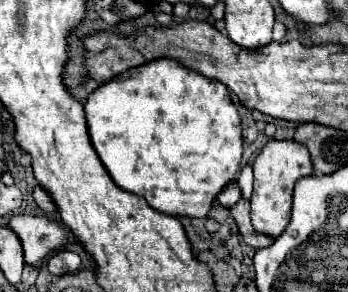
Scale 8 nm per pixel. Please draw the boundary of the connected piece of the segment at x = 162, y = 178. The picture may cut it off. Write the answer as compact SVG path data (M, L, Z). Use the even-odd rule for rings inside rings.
M151 60L151 64L143 64L139 68L133 68L131 72L123 72L123 76L115 76L115 80L105 82L103 86L99 86L95 92L91 92L87 96L85 102L85 116L87 116L87 128L89 128L89 136L91 142L103 162L103 166L107 168L107 172L111 174L111 178L115 180L117 186L121 186L127 192L133 192L137 196L143 196L147 200L147 204L163 214L169 216L189 216L189 218L205 218L211 210L211 202L217 198L217 194L233 182L237 170L239 170L239 162L243 156L243 136L241 136L241 116L231 100L231 94L227 90L225 84L221 84L219 80L207 78L207 76L199 76L197 72L187 72L187 68L181 68L181 64L175 64L173 60Z

